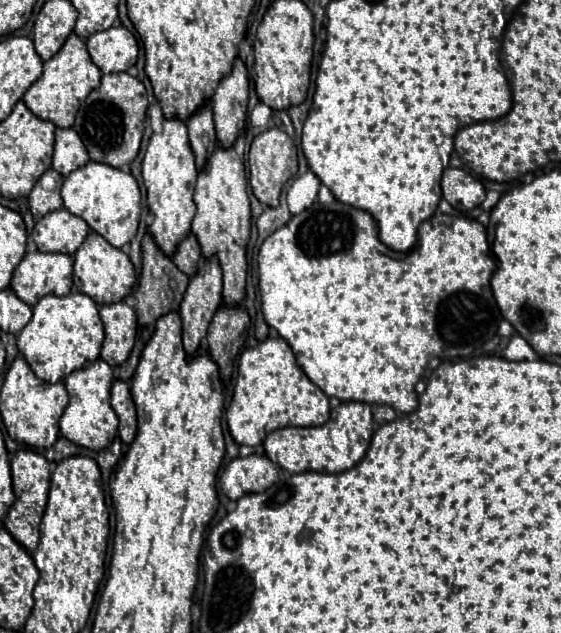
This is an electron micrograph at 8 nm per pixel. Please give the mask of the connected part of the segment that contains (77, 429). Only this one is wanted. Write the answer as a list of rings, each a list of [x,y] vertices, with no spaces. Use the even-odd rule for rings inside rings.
[[[100,358],[94,364],[90,364],[88,368],[72,372],[64,380],[64,386],[70,394],[70,404],[60,418],[60,432],[66,440],[70,440],[78,446],[90,448],[94,452],[104,450],[106,446],[110,446],[114,442],[116,430],[118,430],[118,416],[114,414],[114,410],[110,406],[112,382],[114,382],[114,370]]]

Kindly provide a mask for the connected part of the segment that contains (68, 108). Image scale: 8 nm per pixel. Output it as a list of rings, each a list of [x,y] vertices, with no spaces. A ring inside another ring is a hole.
[[[70,34],[66,44],[50,60],[44,62],[42,76],[28,88],[22,100],[28,106],[28,110],[38,118],[52,122],[58,128],[70,128],[74,124],[74,116],[80,108],[80,102],[100,84],[100,78],[102,72],[90,60],[84,40],[78,38],[76,34]]]

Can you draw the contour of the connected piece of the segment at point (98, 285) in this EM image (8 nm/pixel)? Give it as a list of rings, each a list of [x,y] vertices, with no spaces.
[[[90,232],[84,244],[74,254],[74,286],[82,294],[90,296],[96,304],[114,304],[122,302],[132,292],[134,282],[136,274],[130,258],[122,250],[108,244],[100,234]]]

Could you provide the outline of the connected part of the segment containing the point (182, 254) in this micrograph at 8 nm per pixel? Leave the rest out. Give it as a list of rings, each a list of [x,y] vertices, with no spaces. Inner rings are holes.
[[[190,234],[180,246],[178,246],[178,254],[174,254],[174,264],[186,274],[186,276],[194,276],[198,272],[198,262],[202,258],[198,240]]]

